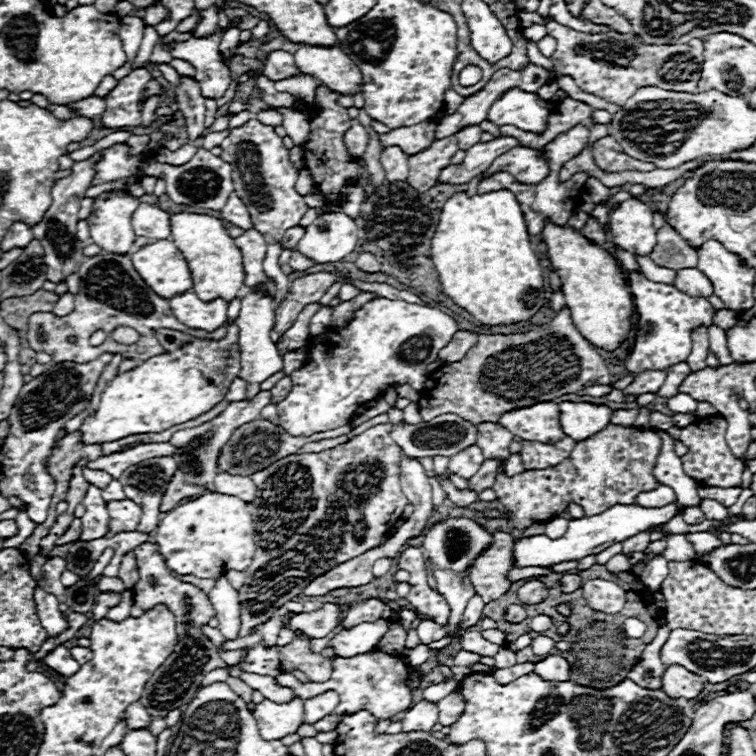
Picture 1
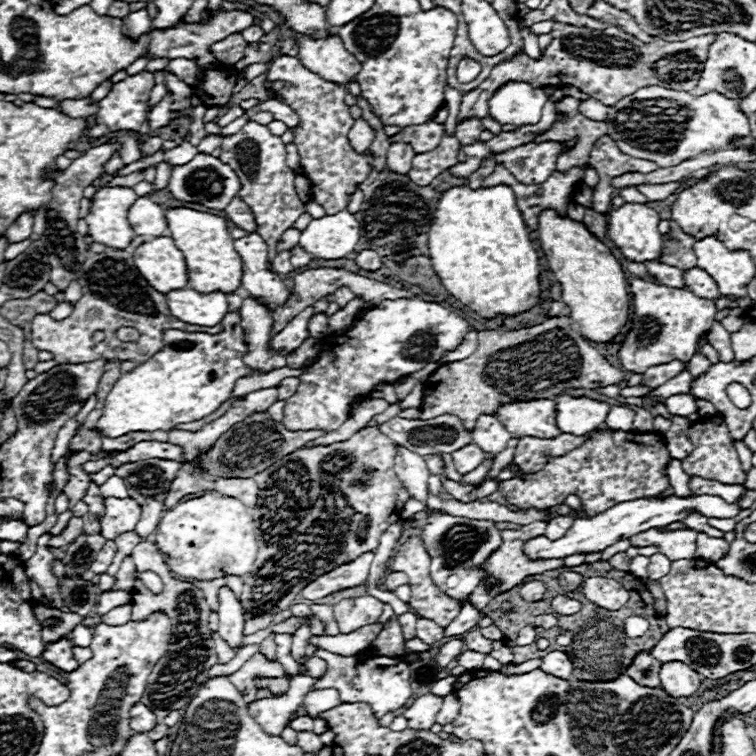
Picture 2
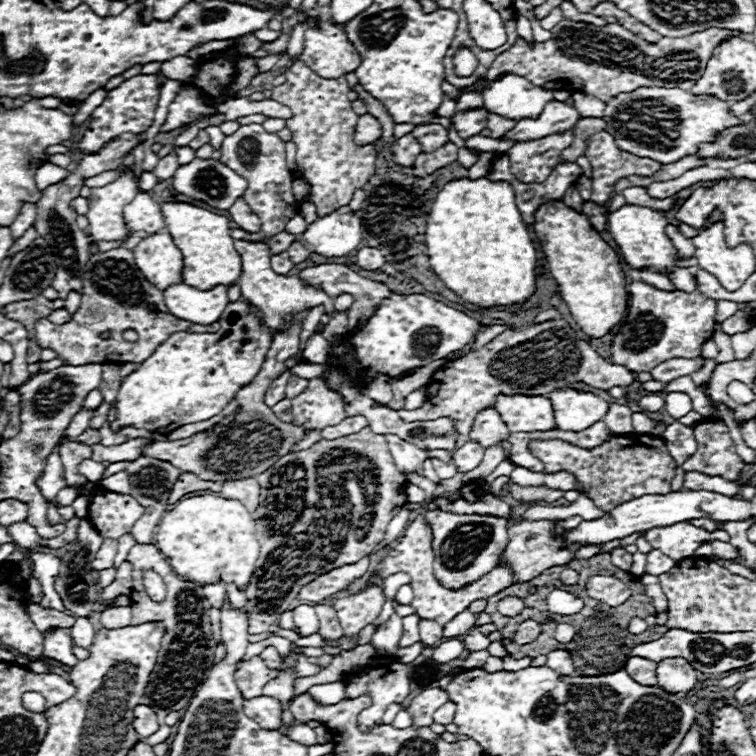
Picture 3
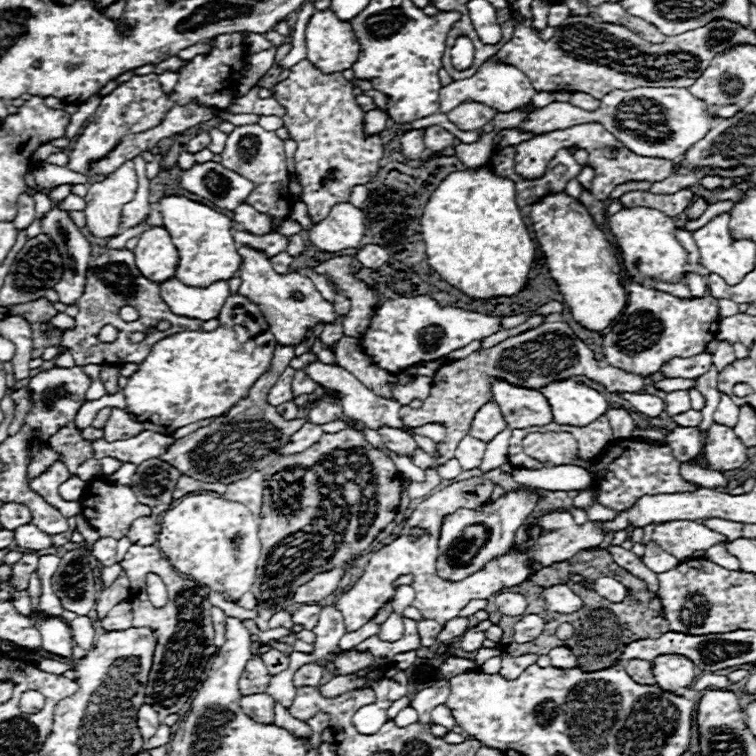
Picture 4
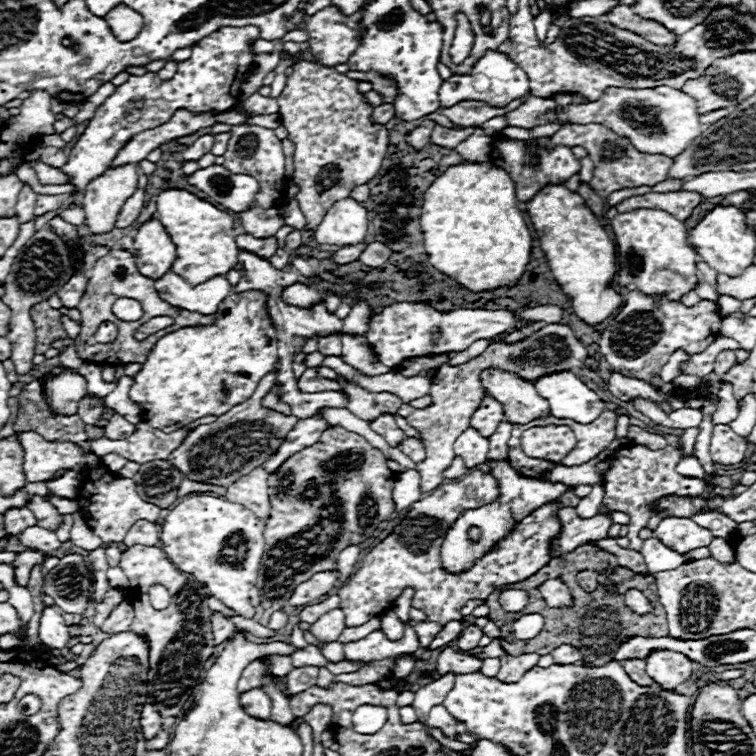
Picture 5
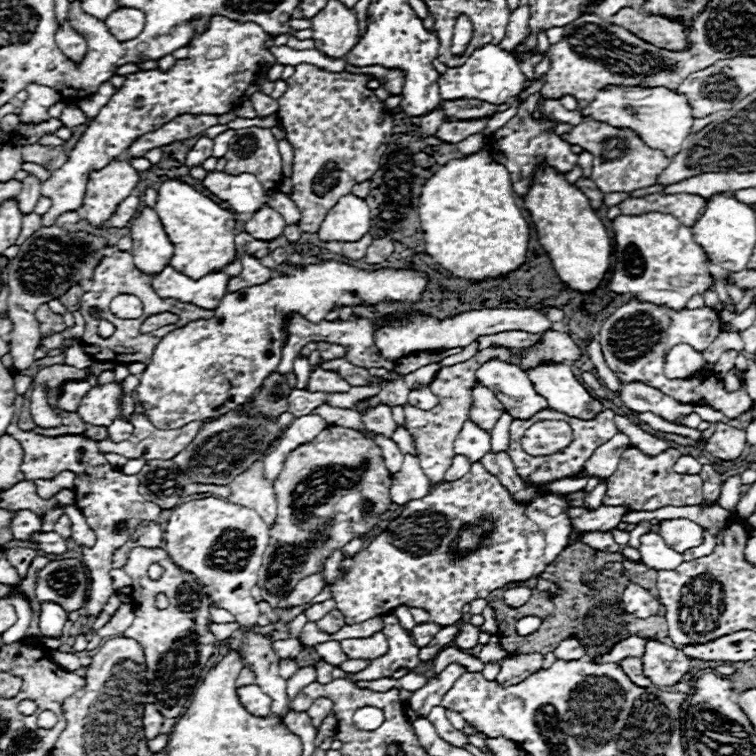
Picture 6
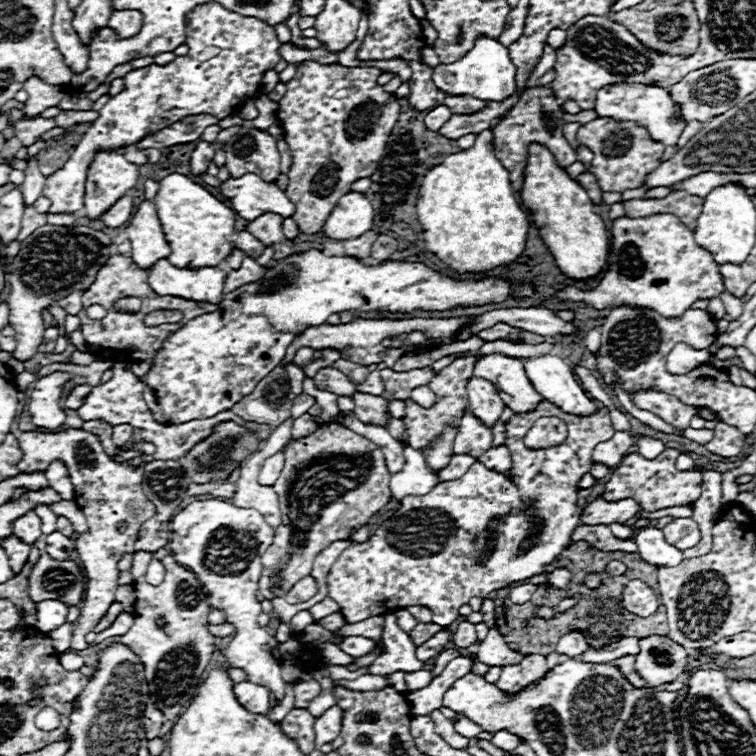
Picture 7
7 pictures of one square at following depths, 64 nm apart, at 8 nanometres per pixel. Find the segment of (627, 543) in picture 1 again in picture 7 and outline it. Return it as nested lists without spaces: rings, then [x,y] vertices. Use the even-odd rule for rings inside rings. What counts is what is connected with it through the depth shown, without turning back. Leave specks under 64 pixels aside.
[[[674,518],[662,528],[662,532],[666,542],[678,546],[680,550],[688,550],[700,542],[700,528],[692,518]]]

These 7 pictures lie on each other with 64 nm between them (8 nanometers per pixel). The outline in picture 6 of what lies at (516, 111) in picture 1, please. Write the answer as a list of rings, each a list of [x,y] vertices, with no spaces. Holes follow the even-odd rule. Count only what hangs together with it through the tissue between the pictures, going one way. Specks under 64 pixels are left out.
[[[486,44],[476,50],[468,62],[460,68],[448,68],[446,74],[440,76],[440,96],[442,100],[460,100],[460,98],[476,98],[490,104],[504,104],[508,98],[518,96],[524,88],[526,76],[522,74],[514,56],[506,50],[500,50],[494,44]]]

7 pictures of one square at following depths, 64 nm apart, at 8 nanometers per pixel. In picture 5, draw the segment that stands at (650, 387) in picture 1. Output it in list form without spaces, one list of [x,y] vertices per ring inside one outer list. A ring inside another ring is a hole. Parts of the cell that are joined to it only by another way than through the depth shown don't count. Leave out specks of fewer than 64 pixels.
[[[716,338],[702,354],[694,354],[688,362],[682,362],[680,368],[682,368],[682,374],[688,374],[688,376],[706,376],[712,372],[712,364],[714,364],[714,358],[718,356],[720,350],[738,350],[738,342],[736,340],[726,340],[726,338]]]

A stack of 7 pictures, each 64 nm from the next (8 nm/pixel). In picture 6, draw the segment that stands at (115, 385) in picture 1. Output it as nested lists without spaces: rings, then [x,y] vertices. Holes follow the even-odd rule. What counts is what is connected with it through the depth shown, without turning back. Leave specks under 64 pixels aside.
[[[320,262],[320,264],[308,264],[304,268],[296,268],[294,276],[284,276],[282,270],[278,270],[278,276],[270,280],[268,284],[242,288],[238,292],[230,292],[224,296],[222,304],[218,304],[214,318],[210,320],[196,320],[190,322],[170,334],[166,334],[158,346],[154,348],[154,354],[150,356],[146,370],[140,374],[140,384],[136,386],[138,400],[144,406],[144,414],[148,420],[162,430],[180,428],[194,420],[204,418],[218,418],[226,414],[228,410],[234,410],[236,406],[244,404],[264,382],[266,376],[270,376],[278,362],[280,362],[280,350],[282,350],[282,334],[284,334],[284,320],[286,312],[298,312],[314,322],[322,320],[330,308],[336,306],[350,306],[350,304],[378,304],[384,300],[394,302],[414,302],[420,298],[424,286],[428,280],[416,272],[416,270],[376,270],[376,272],[364,272],[358,268],[352,268],[344,262]]]

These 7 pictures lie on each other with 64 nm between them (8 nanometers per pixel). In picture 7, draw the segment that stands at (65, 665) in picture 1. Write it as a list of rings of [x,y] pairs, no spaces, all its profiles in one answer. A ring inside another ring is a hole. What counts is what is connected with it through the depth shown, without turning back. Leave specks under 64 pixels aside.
[[[44,600],[36,606],[36,618],[38,618],[36,628],[40,632],[52,632],[66,622],[66,614],[68,606],[62,604],[60,600]]]

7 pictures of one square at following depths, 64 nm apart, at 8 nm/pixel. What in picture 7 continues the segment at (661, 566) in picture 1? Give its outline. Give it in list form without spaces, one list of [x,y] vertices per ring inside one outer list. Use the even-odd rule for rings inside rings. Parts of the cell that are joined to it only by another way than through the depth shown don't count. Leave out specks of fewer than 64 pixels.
[[[654,526],[642,528],[638,532],[638,536],[636,536],[636,544],[638,544],[638,554],[648,564],[672,568],[672,566],[676,566],[676,564],[682,562],[682,552],[678,548],[670,546],[664,540],[662,530],[658,530]]]

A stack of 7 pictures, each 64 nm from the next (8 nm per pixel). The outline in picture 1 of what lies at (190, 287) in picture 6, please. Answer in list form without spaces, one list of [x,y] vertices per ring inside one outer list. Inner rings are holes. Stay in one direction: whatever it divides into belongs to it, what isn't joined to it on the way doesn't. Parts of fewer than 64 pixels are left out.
[[[186,292],[182,296],[170,298],[170,308],[178,322],[186,324],[188,328],[214,332],[216,328],[226,324],[226,302],[202,302],[194,292]]]

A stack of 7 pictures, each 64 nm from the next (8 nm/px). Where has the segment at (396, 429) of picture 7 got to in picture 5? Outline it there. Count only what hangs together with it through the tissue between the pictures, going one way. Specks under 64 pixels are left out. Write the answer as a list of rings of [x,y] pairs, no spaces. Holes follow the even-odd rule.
[[[406,438],[400,446],[398,446],[410,460],[414,460],[416,464],[424,460],[426,452],[424,452],[424,446],[420,444],[420,440],[414,440],[414,438]]]

